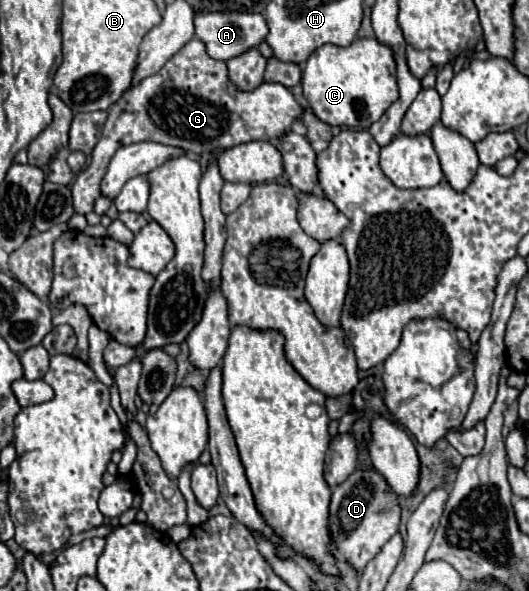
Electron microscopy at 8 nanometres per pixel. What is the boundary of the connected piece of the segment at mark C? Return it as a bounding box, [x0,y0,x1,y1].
[300,38,398,130]

